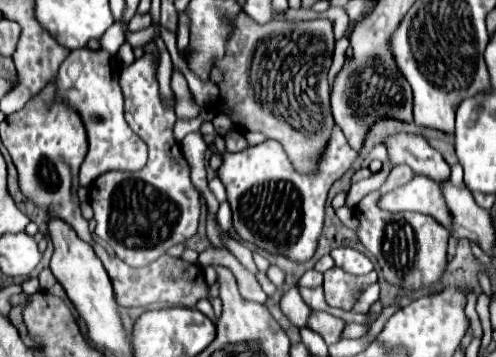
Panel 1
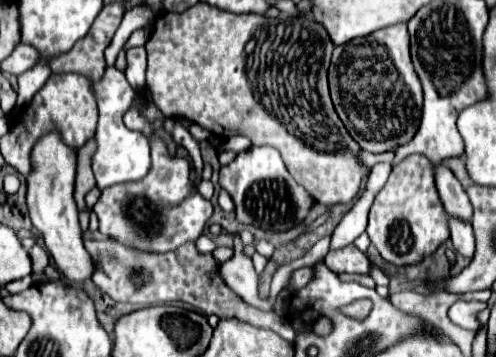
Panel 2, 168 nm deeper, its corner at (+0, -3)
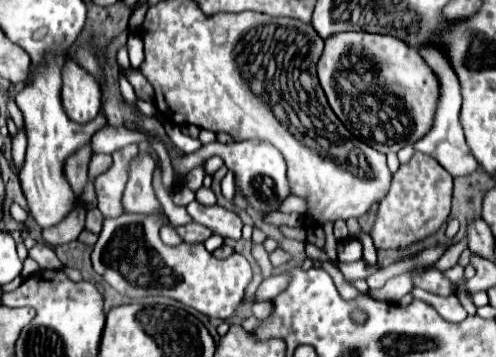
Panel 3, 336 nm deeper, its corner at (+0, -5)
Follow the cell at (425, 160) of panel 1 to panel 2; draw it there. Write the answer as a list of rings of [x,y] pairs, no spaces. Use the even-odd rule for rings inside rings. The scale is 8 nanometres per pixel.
[[[436,164],[436,186],[438,186],[438,194],[440,194],[440,200],[446,208],[446,212],[452,218],[470,222],[472,204],[464,192],[462,184],[456,180],[456,176],[444,164]]]

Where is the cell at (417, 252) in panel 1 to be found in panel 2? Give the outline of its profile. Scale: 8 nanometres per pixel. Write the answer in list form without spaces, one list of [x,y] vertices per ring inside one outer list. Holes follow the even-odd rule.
[[[410,154],[400,164],[394,166],[388,182],[376,194],[368,218],[370,242],[378,248],[380,256],[396,266],[406,266],[420,262],[424,256],[432,254],[440,244],[450,238],[448,214],[440,204],[436,192],[436,164],[422,154]]]

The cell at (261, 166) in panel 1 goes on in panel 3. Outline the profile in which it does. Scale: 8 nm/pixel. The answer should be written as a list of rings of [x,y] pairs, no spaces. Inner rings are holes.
[[[244,140],[244,142],[234,142],[234,144],[212,142],[202,146],[195,153],[182,155],[175,148],[166,147],[166,149],[174,171],[182,175],[186,175],[192,168],[202,165],[213,155],[222,156],[228,170],[234,174],[234,184],[238,188],[238,194],[244,196],[244,200],[248,202],[248,206],[254,212],[260,212],[260,214],[276,212],[280,208],[280,204],[292,194],[290,186],[288,186],[288,178],[286,178],[286,162],[284,162],[282,154],[268,142],[260,142],[260,140]]]

